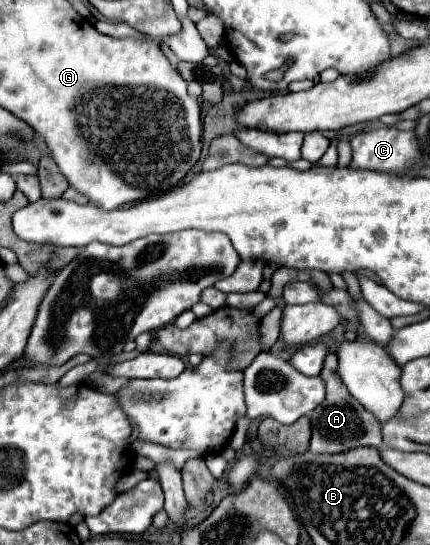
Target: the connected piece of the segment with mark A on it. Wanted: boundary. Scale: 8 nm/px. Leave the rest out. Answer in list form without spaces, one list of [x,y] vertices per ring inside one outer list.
[[[333,352],[327,354],[323,370],[321,370],[321,380],[325,382],[327,396],[325,400],[313,410],[311,414],[311,450],[319,454],[335,454],[339,450],[351,450],[355,446],[375,446],[381,448],[381,424],[379,420],[367,412],[355,398],[349,394],[349,390],[343,386],[341,378],[337,376],[337,358]]]

